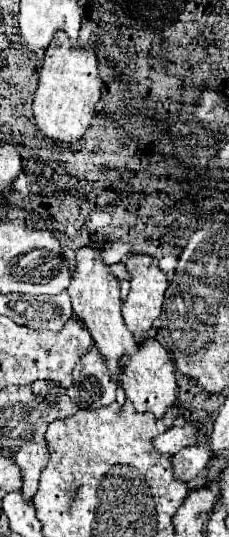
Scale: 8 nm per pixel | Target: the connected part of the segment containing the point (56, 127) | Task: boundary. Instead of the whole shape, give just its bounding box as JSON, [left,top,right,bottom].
[34,32,102,142]

